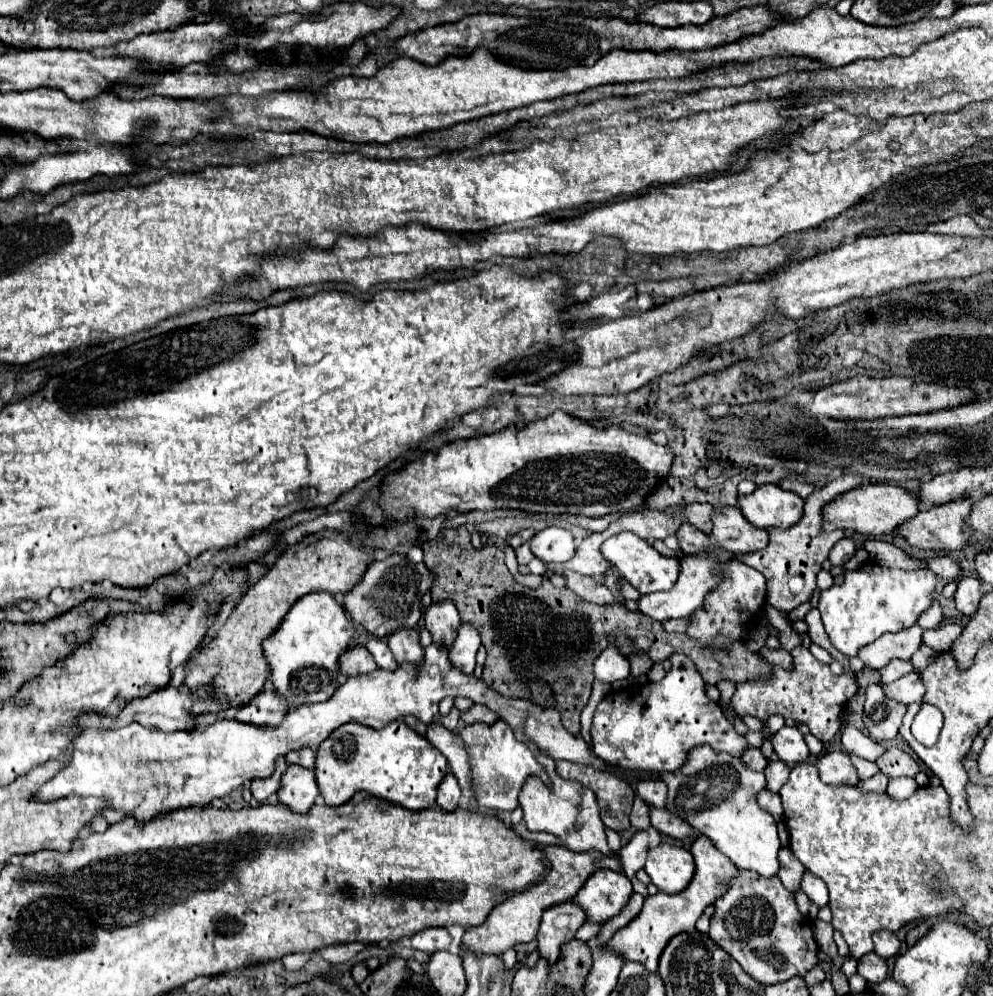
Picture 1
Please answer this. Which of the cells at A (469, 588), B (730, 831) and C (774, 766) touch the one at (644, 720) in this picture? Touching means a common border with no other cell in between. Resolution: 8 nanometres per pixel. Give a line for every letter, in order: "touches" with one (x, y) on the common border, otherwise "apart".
A: touches (693, 663)
B: touches (701, 746)
C: apart

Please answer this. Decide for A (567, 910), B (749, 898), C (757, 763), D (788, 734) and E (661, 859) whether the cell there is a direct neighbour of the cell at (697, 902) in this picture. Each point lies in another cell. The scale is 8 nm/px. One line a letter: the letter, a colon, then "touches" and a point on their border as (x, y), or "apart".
A: apart
B: touches (726, 886)
C: apart
D: apart
E: touches (691, 878)

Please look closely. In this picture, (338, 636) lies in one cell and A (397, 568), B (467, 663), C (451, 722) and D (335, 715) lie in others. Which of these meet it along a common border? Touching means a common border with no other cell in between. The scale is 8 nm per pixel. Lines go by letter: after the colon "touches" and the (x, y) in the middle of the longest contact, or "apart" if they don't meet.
A: touches (348, 616)
B: apart
C: apart
D: touches (320, 701)

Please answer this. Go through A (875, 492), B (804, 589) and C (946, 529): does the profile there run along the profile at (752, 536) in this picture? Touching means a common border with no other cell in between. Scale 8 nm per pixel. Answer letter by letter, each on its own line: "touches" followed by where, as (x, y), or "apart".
A: apart
B: touches (752, 551)
C: apart

